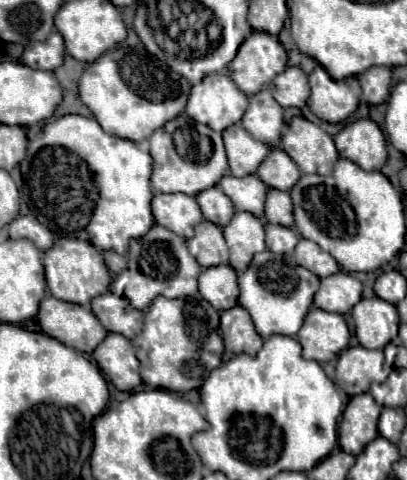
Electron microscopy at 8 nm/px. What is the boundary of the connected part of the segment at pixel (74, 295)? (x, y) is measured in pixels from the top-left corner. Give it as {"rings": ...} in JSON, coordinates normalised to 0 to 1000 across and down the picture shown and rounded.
{"rings":[[[147,496],[118,525],[108,525],[103,550],[113,563],[113,596],[123,613],[143,625],[216,638],[226,621],[265,608],[270,567],[251,546],[251,525],[221,513],[221,504],[201,504],[187,496]]]}

